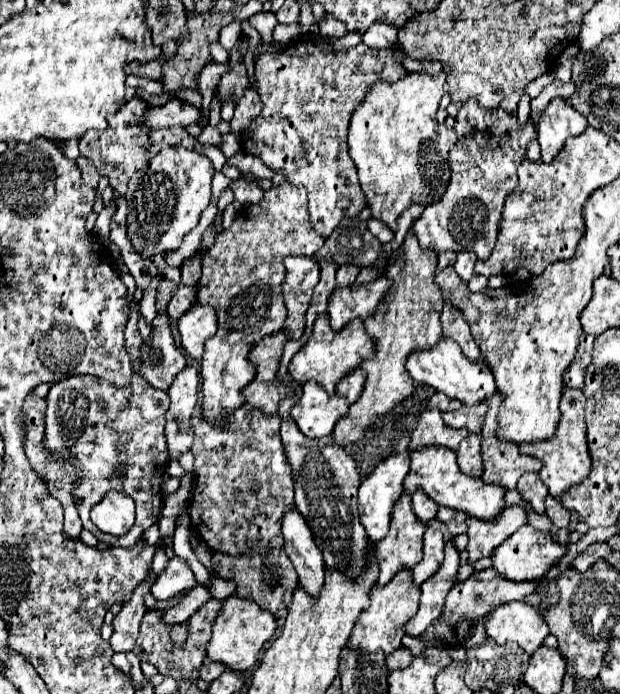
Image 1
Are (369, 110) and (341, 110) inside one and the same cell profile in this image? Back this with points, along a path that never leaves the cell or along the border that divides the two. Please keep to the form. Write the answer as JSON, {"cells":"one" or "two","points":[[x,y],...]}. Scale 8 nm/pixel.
{"cells":"two","points":[[362,190],[356,166],[349,156],[347,144],[352,113],[362,104],[372,85],[379,82],[396,83],[396,81],[407,77],[409,73]]}

